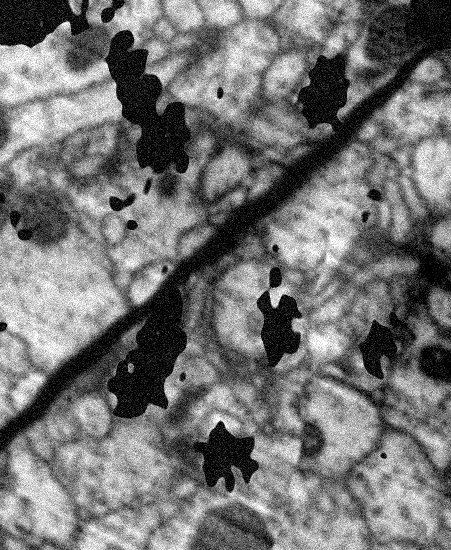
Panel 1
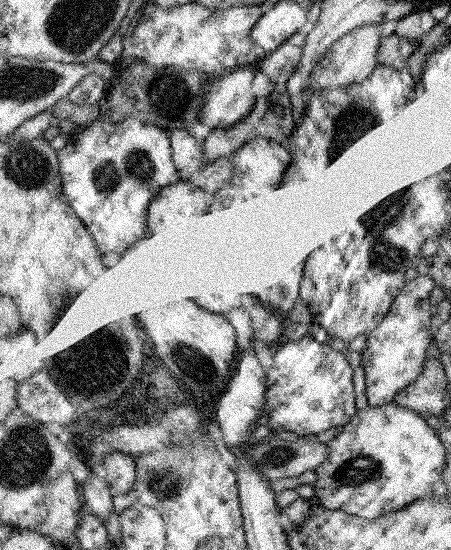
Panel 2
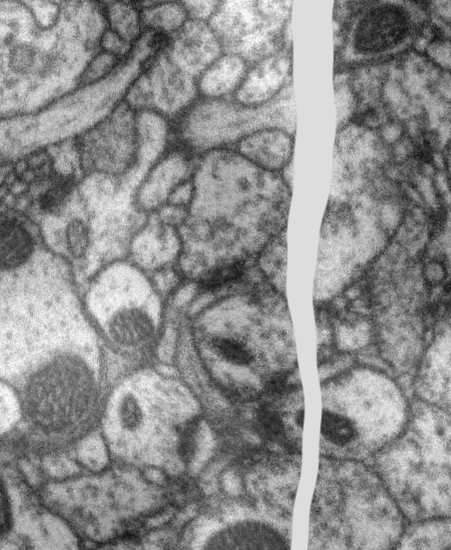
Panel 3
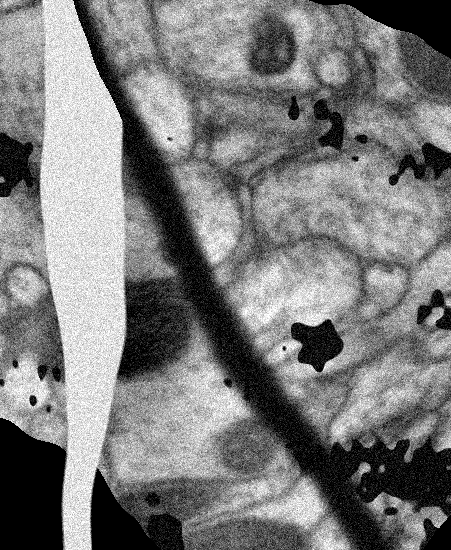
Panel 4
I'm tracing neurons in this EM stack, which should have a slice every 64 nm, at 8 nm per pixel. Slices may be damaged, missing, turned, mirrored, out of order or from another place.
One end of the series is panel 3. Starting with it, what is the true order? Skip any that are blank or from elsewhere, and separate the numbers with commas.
3, 1, 4, 2

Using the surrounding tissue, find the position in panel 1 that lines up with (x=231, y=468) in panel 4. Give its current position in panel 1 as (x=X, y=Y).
(x=24, y=206)

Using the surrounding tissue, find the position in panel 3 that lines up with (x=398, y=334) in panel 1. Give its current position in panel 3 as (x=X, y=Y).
(x=432, y=318)

